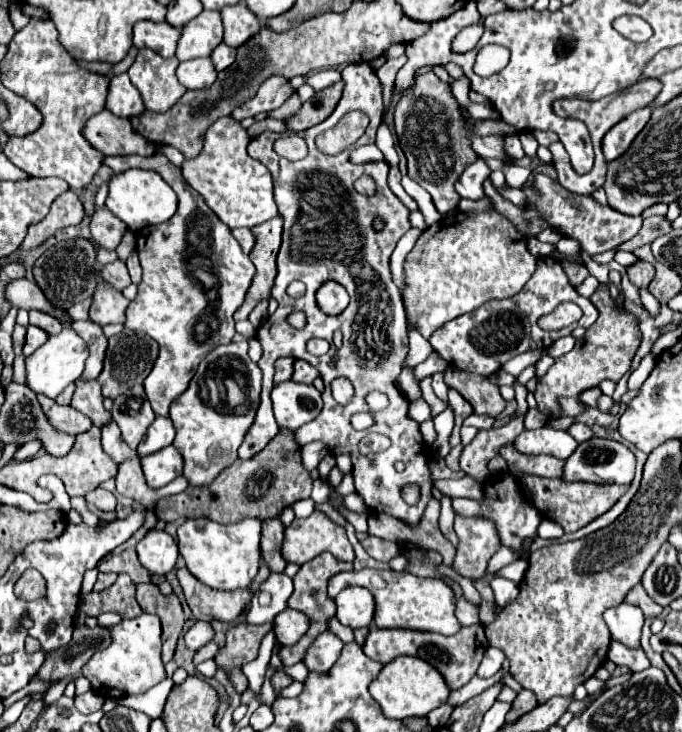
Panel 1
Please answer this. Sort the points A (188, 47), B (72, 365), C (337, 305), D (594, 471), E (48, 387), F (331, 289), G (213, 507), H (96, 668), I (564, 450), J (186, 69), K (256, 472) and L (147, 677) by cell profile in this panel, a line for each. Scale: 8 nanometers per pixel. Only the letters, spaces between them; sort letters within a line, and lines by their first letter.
A
B E
C F
D
G K
H L
I
J

